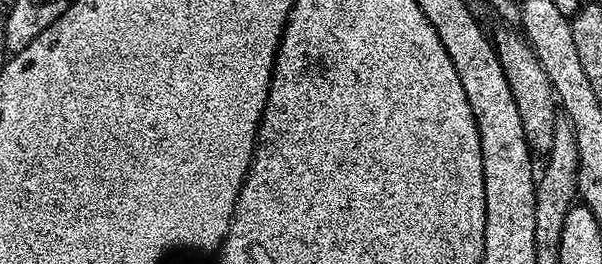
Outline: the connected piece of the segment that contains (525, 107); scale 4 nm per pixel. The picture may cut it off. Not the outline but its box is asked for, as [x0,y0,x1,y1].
[490,26,558,154]

